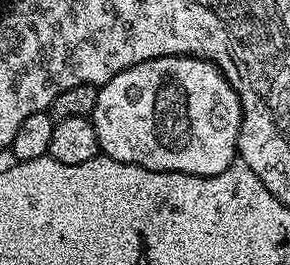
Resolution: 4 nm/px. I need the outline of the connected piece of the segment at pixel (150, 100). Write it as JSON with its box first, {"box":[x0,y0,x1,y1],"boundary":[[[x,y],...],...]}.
{"box":[91,55,241,175],"boundary":[[[164,55],[155,57],[151,61],[143,61],[139,65],[131,65],[131,69],[111,77],[111,81],[100,84],[91,118],[95,125],[95,137],[99,137],[100,154],[120,163],[134,163],[152,171],[178,171],[188,175],[218,175],[223,173],[223,169],[233,166],[239,155],[237,138],[241,128],[241,103],[237,100],[236,93],[231,89],[224,75],[207,59],[195,59],[191,55]]]}

